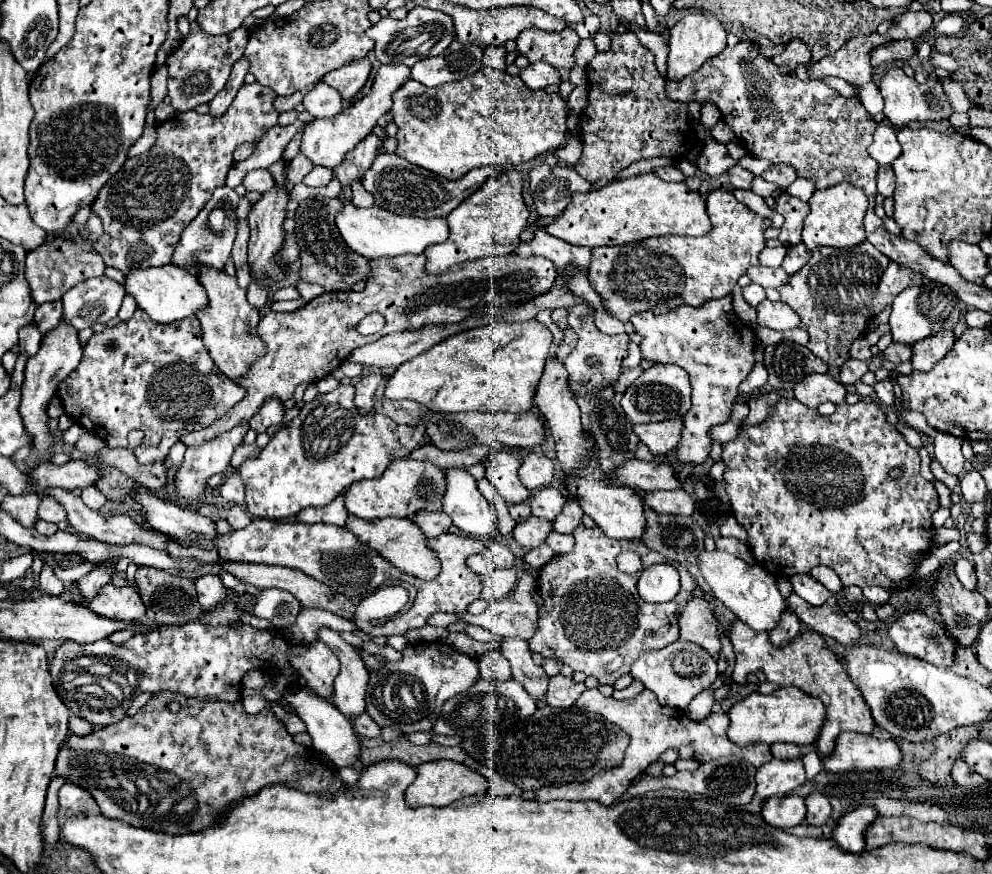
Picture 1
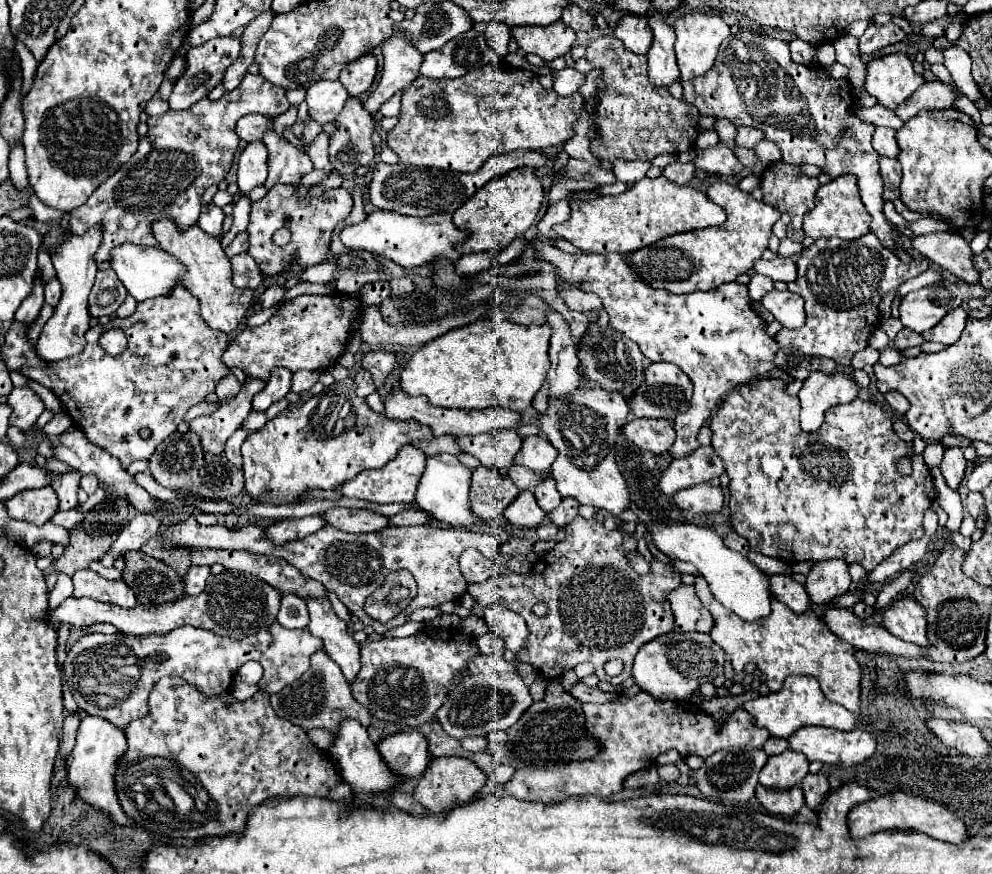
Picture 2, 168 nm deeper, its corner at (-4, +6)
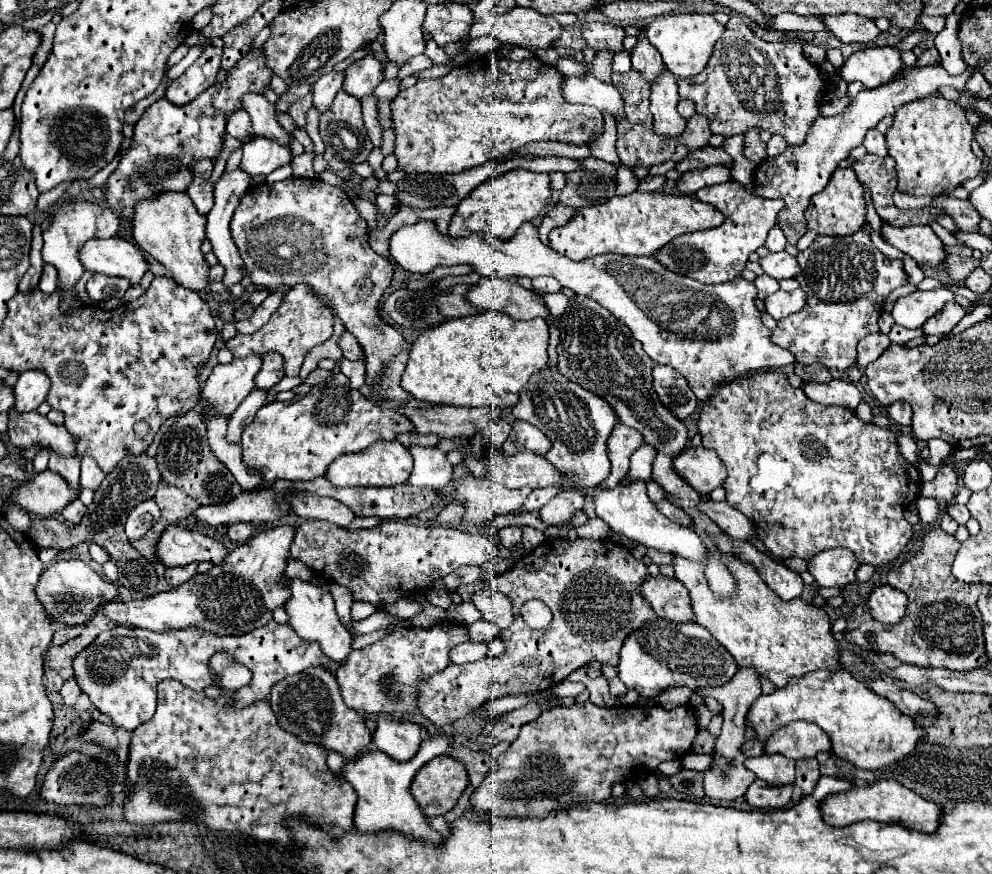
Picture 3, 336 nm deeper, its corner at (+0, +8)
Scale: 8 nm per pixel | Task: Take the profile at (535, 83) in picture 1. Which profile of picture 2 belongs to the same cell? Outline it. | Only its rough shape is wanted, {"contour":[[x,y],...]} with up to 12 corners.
{"contour":[[575,68],[553,70],[553,90],[561,96],[577,92],[585,74]]}

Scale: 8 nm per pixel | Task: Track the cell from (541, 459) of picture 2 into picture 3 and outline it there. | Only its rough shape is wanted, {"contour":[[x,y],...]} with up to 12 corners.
{"contour":[[513,420],[503,452],[547,454],[551,440],[533,424]]}

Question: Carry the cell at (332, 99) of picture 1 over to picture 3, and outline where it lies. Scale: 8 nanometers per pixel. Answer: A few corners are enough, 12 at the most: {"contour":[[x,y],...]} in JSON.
{"contour":[[333,70],[315,82],[313,104],[321,114],[341,90],[343,72]]}

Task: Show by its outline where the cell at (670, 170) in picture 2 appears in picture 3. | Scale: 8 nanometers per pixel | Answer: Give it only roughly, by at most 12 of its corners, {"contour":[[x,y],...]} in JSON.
{"contour":[[665,176],[639,180],[637,190],[655,192],[665,184]]}

